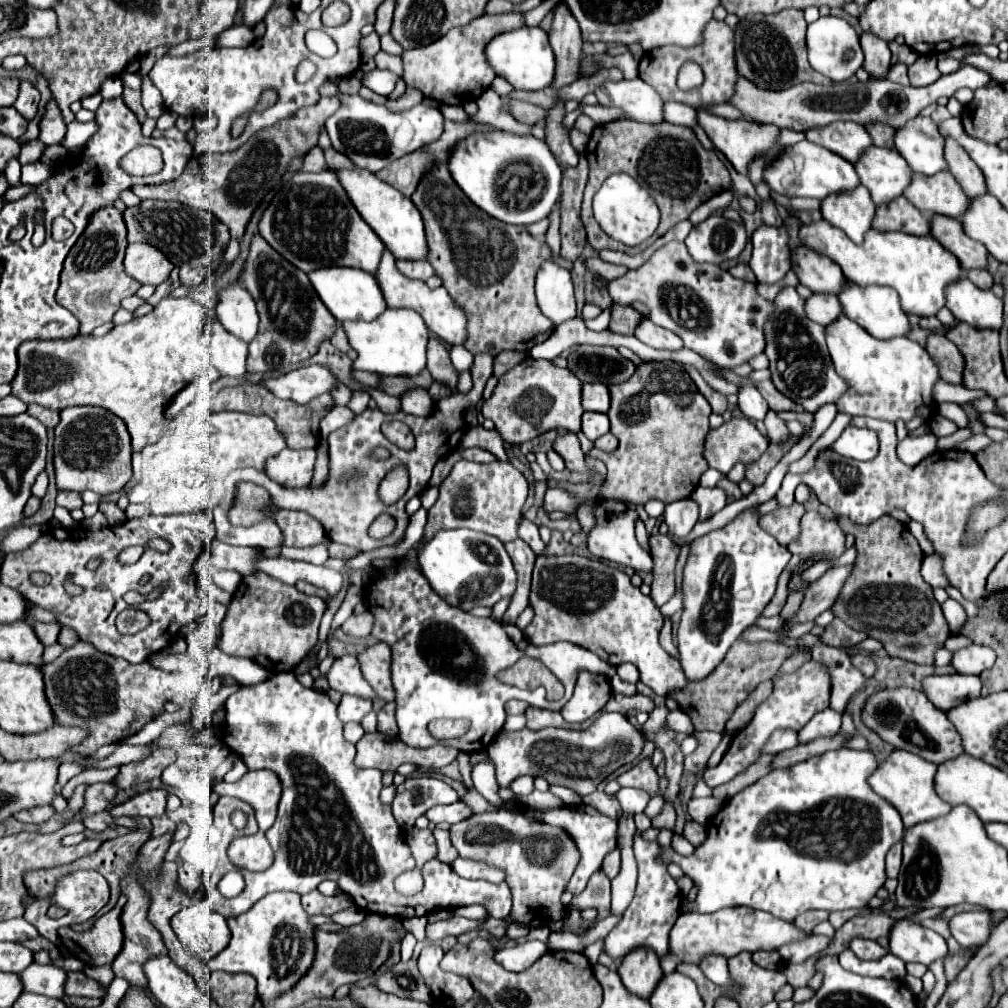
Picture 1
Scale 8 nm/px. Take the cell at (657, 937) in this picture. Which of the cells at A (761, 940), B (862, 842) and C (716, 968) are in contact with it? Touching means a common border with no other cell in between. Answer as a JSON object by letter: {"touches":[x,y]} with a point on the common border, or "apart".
{"A":{"touches":[668,935]},"B":{"touches":[662,858]},"C":"apart"}

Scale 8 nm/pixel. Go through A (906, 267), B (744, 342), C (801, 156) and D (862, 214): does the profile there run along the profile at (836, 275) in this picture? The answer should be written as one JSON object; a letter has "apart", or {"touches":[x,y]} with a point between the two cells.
{"A":{"touches":[827,257]},"B":"apart","C":"apart","D":"apart"}

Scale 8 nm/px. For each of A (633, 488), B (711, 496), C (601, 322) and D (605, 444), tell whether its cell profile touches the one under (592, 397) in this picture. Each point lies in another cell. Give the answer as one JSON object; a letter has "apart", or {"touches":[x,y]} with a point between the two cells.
{"A":{"touches":[610,399]},"B":"apart","C":"apart","D":"apart"}

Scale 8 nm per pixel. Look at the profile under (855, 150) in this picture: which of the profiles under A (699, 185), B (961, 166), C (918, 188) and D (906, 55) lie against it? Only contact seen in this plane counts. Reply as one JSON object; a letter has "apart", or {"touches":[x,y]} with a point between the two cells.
{"A":"apart","B":"apart","C":"apart","D":"apart"}

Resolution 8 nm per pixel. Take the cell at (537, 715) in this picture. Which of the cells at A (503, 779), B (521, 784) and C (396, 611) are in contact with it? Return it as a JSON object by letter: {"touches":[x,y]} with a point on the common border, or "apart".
{"A":{"touches":[547,727]},"B":"apart","C":{"touches":[545,708]}}

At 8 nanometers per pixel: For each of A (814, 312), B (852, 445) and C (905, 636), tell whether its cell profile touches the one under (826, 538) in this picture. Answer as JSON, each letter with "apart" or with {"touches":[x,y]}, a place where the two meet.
{"A":"apart","B":"apart","C":{"touches":[841,527]}}

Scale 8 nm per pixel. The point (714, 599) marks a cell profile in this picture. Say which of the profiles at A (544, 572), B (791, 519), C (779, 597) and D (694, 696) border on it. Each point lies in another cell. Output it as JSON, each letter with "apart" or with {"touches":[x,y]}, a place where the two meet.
{"A":{"touches":[682,669]},"B":{"touches":[769,533]},"C":{"touches":[776,585]},"D":{"touches":[716,665]}}

